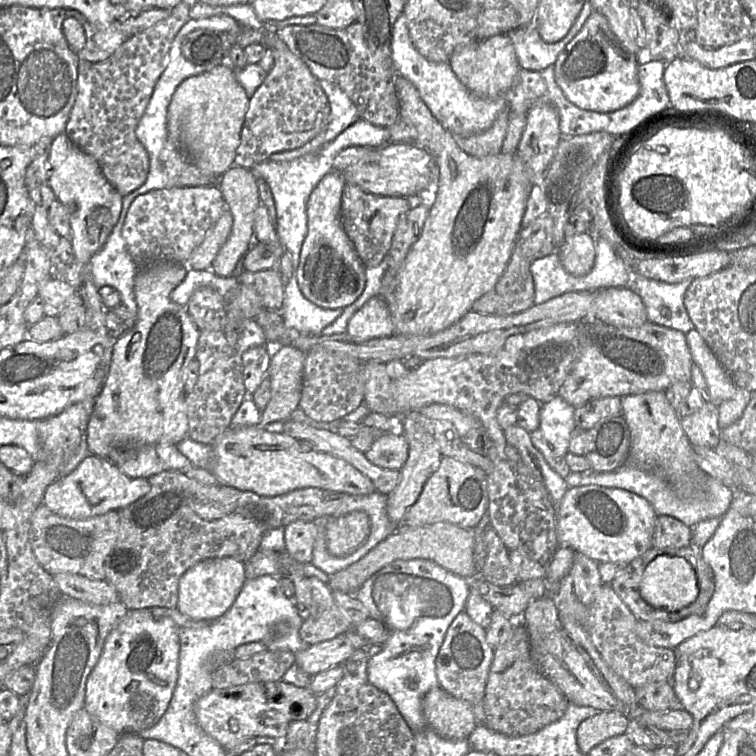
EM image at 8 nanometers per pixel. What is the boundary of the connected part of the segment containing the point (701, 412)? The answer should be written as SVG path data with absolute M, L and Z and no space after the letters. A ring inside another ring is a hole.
M707 401L695 413L680 417L682 429L691 444L714 449L722 439L718 425L718 405Z

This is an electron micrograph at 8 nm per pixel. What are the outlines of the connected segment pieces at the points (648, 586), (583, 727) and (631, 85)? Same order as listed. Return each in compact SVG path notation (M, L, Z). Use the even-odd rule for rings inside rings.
M661 554L646 567L640 593L650 605L676 611L697 598L697 577L684 558Z
M602 711L581 722L577 744L584 755L599 743L626 732L628 717L619 712Z
M595 10L553 65L557 85L581 109L613 112L633 102L640 91L638 59L624 49L605 16Z

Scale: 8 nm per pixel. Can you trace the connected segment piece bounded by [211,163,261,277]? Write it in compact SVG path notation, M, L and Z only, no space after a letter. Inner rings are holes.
M234 163L227 171L222 174L217 183L233 217L231 233L217 253L211 270L221 277L233 275L238 262L246 255L255 241L254 215L257 207L261 204L257 178L251 170L240 167Z

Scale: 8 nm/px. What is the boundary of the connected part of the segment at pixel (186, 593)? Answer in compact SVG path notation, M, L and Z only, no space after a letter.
M232 557L200 561L189 568L179 580L177 609L193 620L215 620L229 610L245 580L243 561Z

